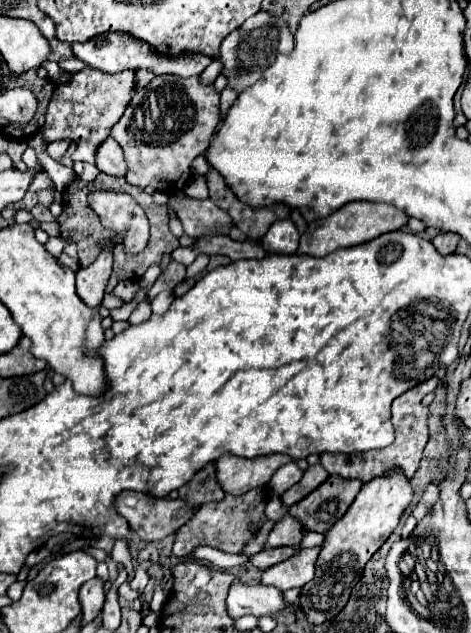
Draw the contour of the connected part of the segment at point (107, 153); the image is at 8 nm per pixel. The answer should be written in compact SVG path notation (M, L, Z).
M107 137L101 143L101 149L97 149L97 169L113 175L113 177L125 177L125 159L123 159L123 151L117 145L117 141L113 141L111 137Z

